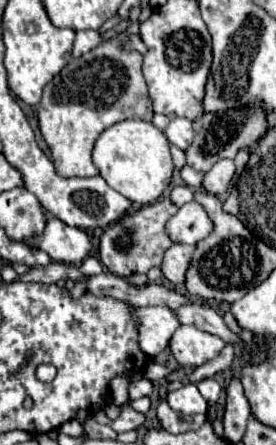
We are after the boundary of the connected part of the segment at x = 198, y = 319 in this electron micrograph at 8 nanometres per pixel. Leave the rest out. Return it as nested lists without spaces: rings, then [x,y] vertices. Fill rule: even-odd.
[[[187,304],[187,306],[181,306],[175,310],[177,318],[181,324],[191,324],[203,332],[209,332],[213,336],[219,336],[225,344],[241,344],[241,338],[239,334],[231,332],[227,328],[227,324],[223,322],[221,314],[209,306],[209,304]]]

